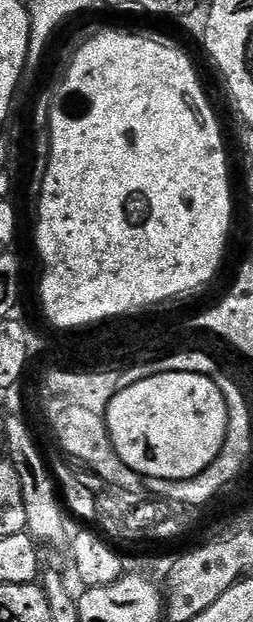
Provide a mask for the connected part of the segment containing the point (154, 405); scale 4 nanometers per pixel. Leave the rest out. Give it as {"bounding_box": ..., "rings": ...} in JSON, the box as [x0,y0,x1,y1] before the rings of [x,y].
{"bounding_box":[108,371,228,483],"rings":[[[170,371],[168,374],[160,374],[150,377],[137,377],[132,380],[125,390],[117,389],[112,395],[108,405],[108,435],[112,438],[114,448],[118,456],[135,474],[148,478],[162,478],[165,483],[182,481],[184,478],[198,476],[218,456],[219,450],[225,445],[225,438],[228,437],[228,408],[223,398],[223,393],[216,386],[215,377],[208,377],[207,374],[187,374],[186,372]]]}

